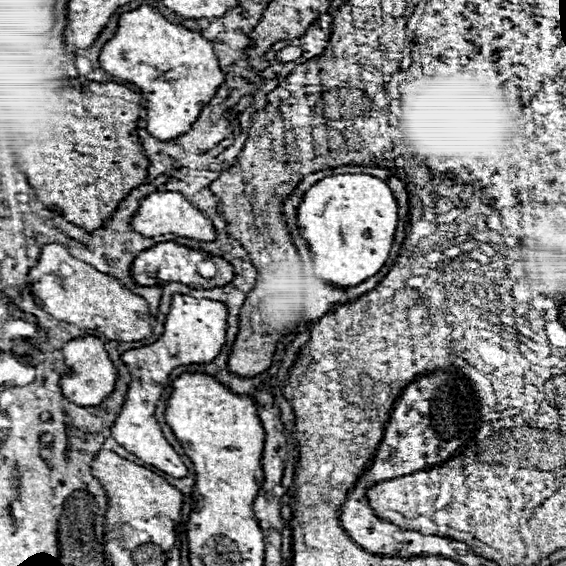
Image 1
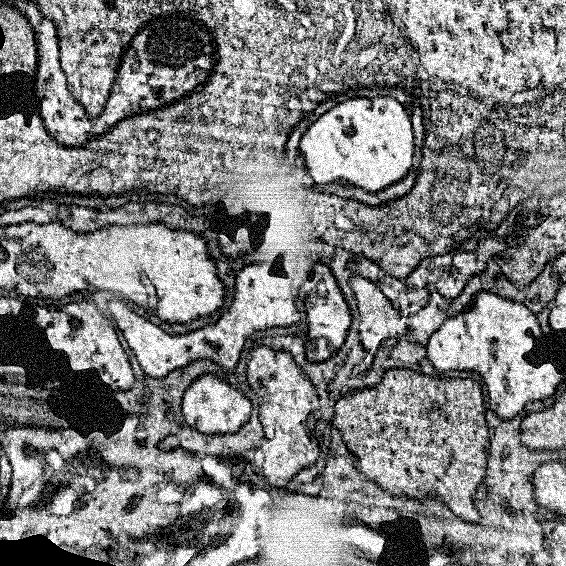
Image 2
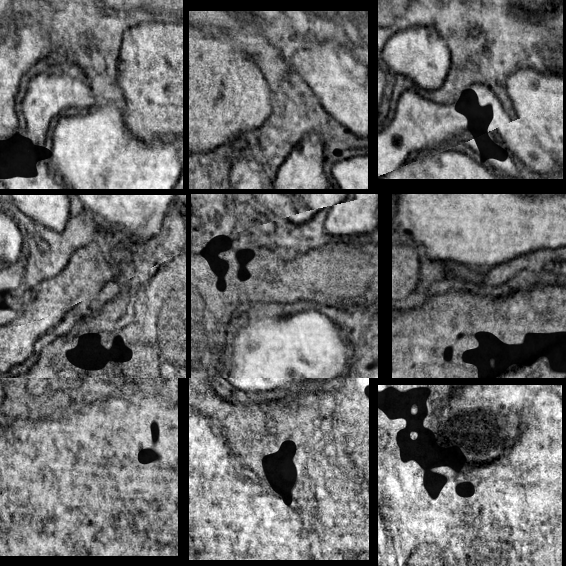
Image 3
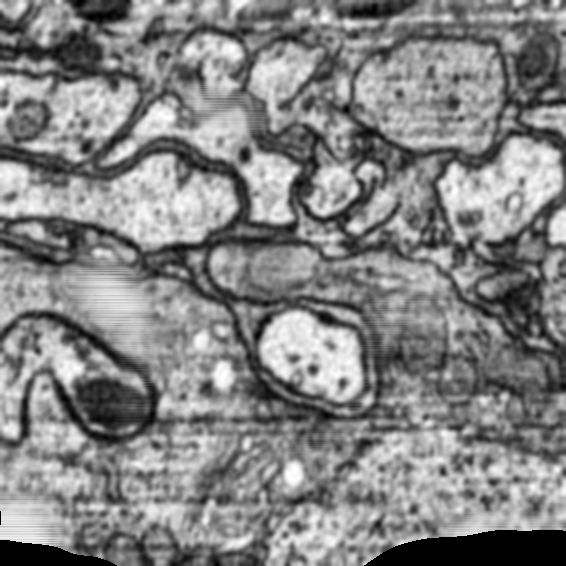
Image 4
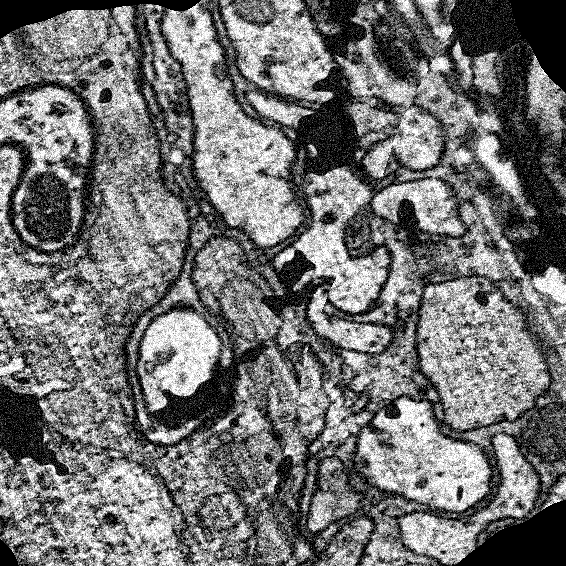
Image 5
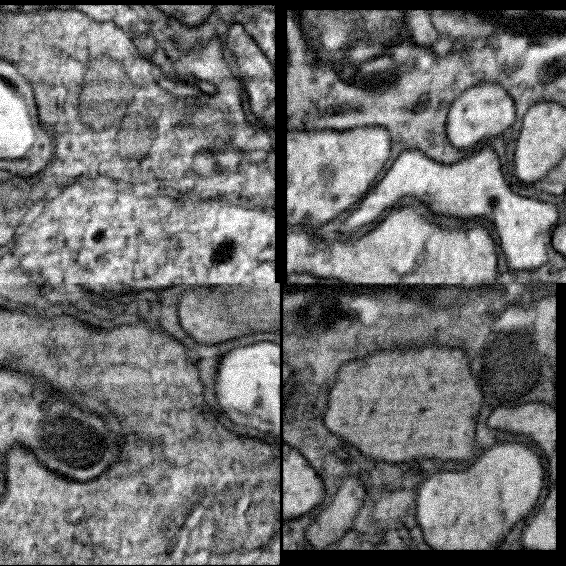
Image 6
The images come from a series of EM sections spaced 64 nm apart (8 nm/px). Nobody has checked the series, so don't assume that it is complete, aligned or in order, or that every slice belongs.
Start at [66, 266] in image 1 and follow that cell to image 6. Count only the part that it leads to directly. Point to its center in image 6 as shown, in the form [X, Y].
[548, 131]

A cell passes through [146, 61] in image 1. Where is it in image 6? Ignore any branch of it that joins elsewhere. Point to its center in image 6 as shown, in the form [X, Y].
[464, 516]

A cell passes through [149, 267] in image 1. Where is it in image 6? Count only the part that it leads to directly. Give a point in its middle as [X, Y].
[294, 490]

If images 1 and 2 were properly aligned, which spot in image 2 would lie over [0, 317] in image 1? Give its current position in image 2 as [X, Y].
[244, 514]

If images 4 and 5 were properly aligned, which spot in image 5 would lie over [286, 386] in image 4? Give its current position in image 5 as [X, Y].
[143, 362]

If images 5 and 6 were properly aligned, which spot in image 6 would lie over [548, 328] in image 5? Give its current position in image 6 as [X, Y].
[413, 328]

